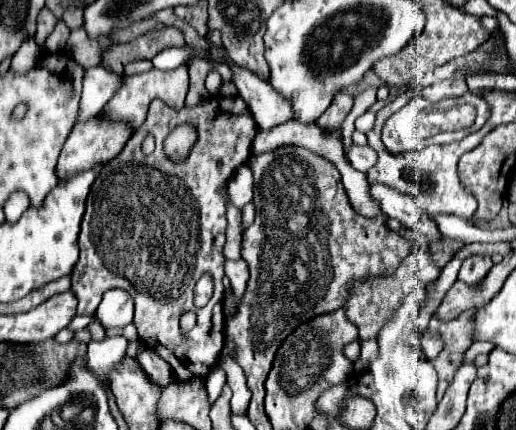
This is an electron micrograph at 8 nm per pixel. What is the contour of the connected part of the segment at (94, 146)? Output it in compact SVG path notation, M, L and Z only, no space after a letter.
M89 119L85 123L75 125L63 145L63 151L61 151L59 163L57 163L57 175L59 175L61 183L77 173L91 171L97 165L105 165L107 161L115 159L131 135L133 135L131 127L125 127L123 123L95 123L95 119Z

